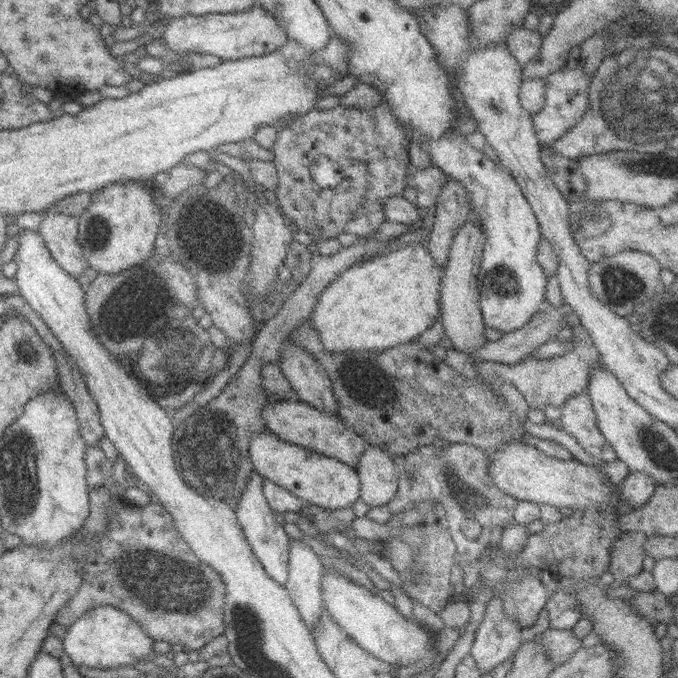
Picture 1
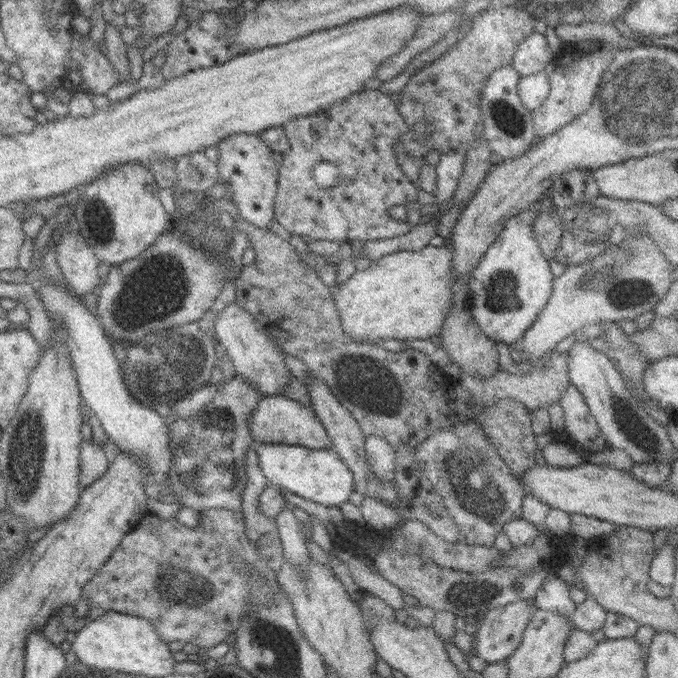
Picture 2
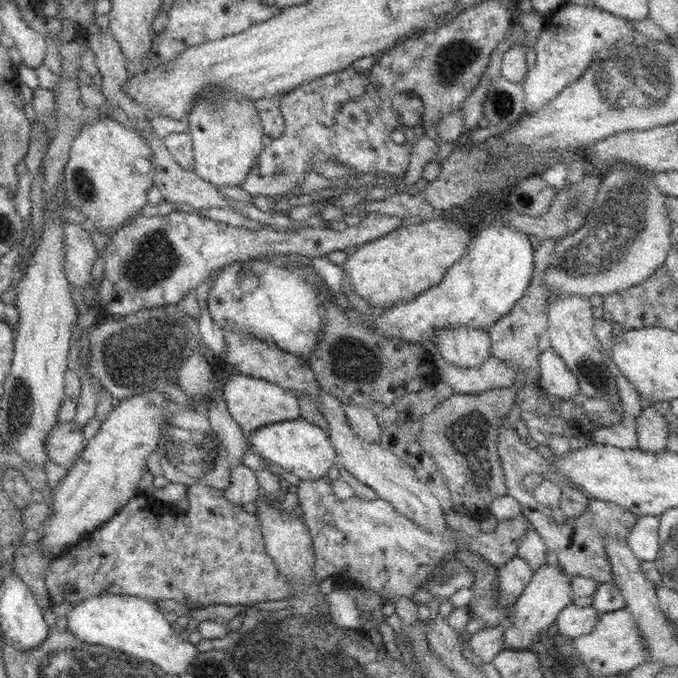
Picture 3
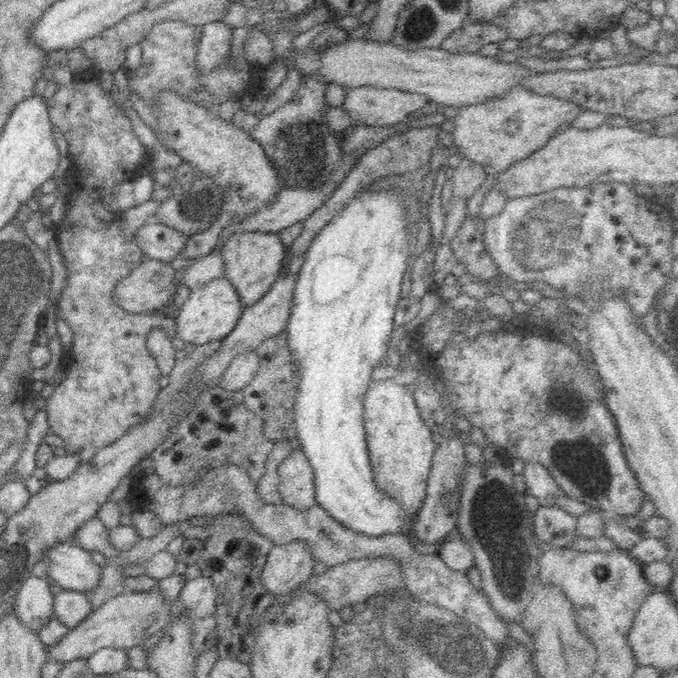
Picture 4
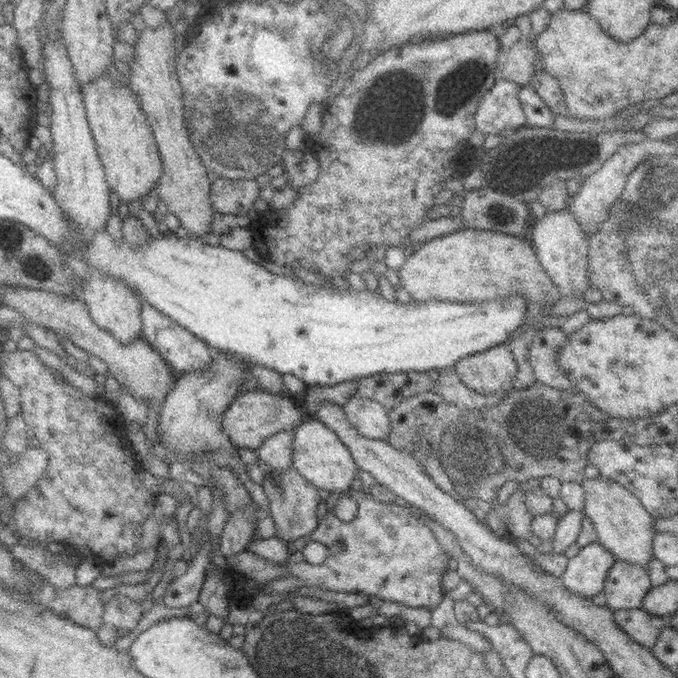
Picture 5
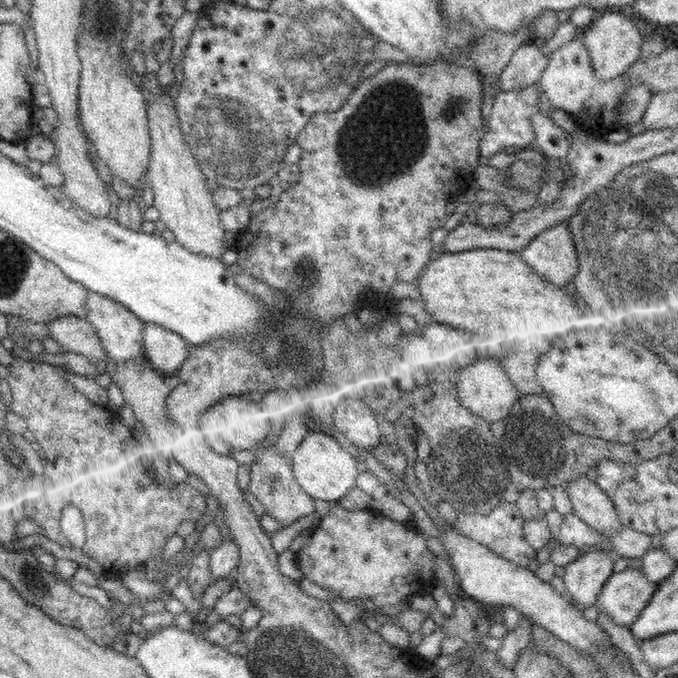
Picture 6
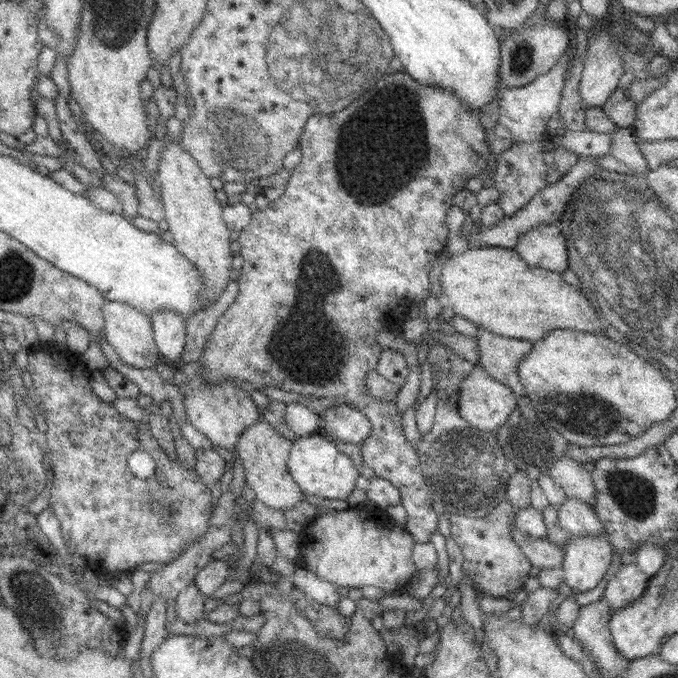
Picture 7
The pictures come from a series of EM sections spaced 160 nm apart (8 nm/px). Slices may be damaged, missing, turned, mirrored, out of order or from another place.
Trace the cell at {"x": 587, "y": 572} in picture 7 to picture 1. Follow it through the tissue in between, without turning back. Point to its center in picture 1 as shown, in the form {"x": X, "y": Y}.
{"x": 531, "y": 666}

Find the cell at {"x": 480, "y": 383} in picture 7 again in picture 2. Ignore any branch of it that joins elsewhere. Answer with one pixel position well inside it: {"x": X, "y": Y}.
{"x": 651, "y": 100}

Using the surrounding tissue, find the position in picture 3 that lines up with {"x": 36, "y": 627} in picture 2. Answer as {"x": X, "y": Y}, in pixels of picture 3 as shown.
{"x": 22, "y": 605}

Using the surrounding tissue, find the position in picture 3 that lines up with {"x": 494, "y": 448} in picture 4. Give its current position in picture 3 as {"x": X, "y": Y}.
{"x": 432, "y": 160}

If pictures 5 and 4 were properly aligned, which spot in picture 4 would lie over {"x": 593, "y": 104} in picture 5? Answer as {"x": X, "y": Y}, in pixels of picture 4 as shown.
{"x": 555, "y": 597}

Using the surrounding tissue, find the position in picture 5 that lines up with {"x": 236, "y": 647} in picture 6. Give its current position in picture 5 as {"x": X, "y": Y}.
{"x": 245, "y": 640}

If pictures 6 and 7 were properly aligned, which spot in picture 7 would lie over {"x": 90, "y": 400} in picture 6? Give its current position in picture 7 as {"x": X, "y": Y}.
{"x": 93, "y": 399}

